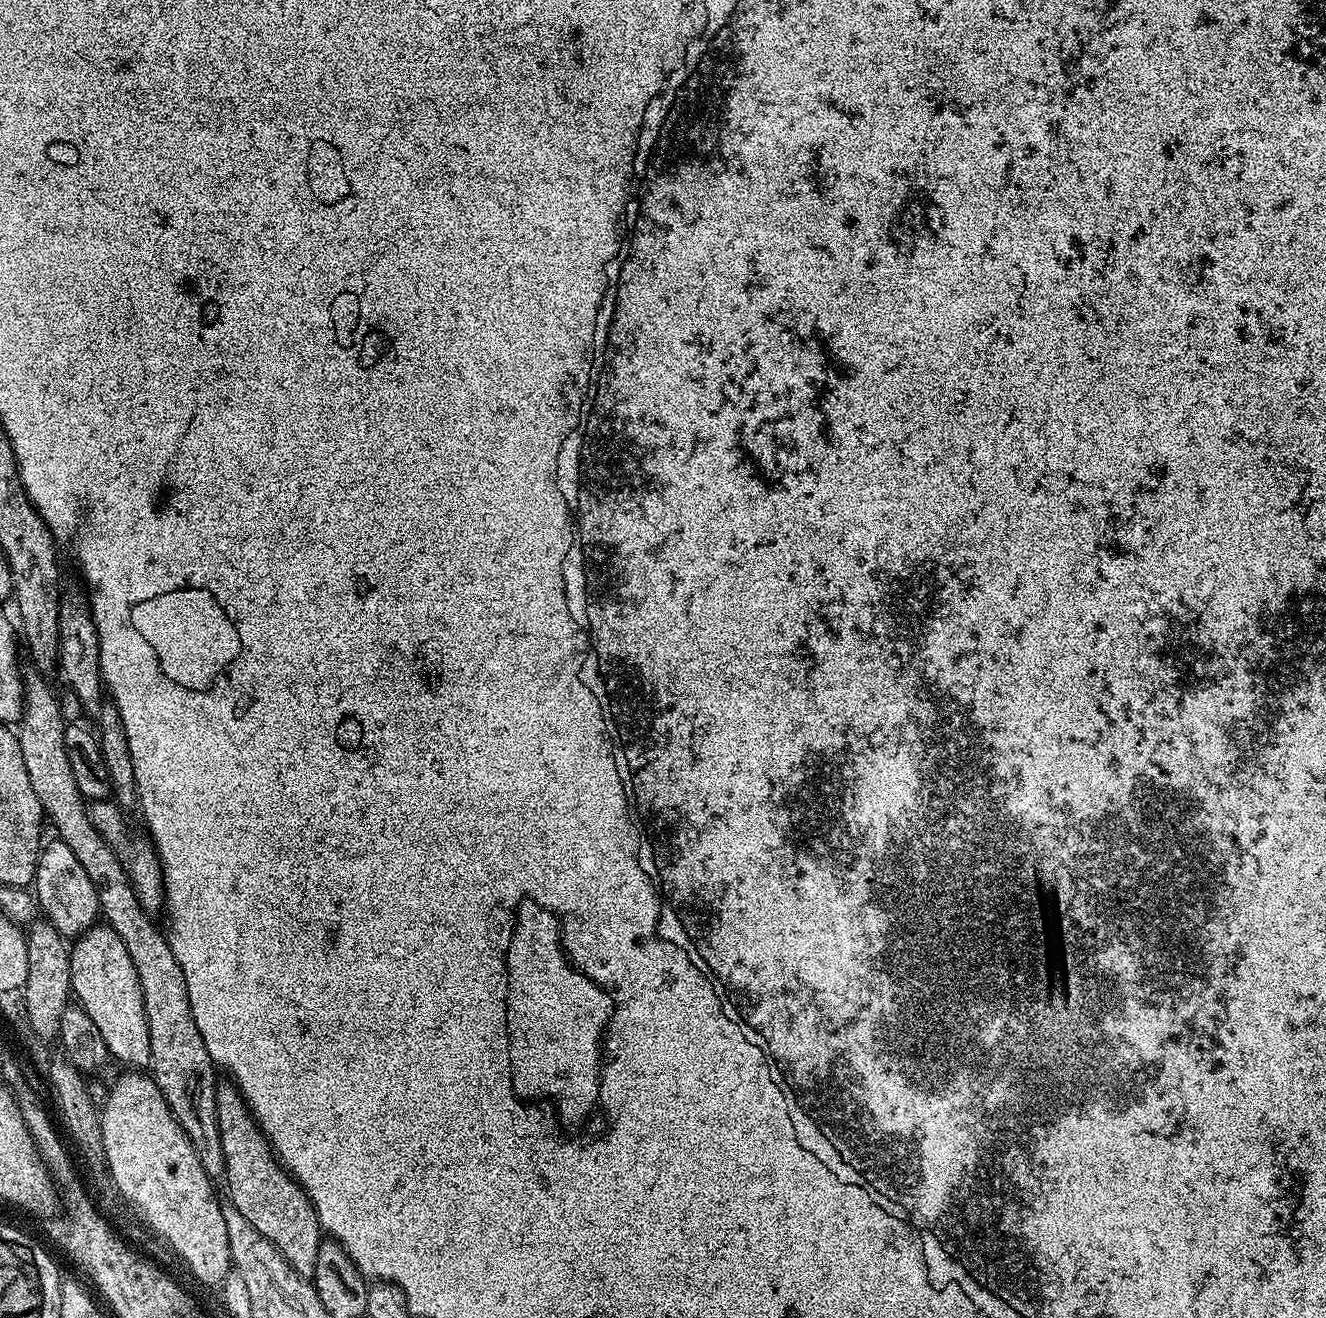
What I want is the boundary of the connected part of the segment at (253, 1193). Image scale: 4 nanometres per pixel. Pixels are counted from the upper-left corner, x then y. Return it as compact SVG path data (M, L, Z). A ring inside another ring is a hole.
M217 1083L216 1113L222 1152L226 1158L223 1174L223 1179L228 1180L226 1195L250 1225L278 1248L298 1275L312 1278L322 1241L322 1229L312 1209L312 1200L304 1193L302 1185L276 1159L272 1145L264 1137L264 1131L256 1125L244 1096L235 1084Z

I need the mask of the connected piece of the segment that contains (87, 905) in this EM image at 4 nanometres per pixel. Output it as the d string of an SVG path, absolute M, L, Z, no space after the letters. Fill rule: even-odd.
M59 838L45 843L36 860L36 878L34 881L34 900L42 911L43 919L58 930L65 938L75 938L81 932L93 927L100 916L100 903L94 882L90 882L90 874L86 874L82 862L74 858L74 850L66 846Z

